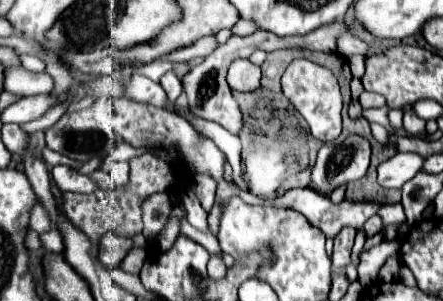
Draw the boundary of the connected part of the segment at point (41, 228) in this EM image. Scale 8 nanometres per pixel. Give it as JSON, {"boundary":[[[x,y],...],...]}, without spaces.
{"boundary":[[[35,205],[35,209],[31,209],[31,229],[35,229],[37,233],[47,233],[53,231],[53,223],[51,217],[47,213],[47,209],[43,209],[43,205]]]}

